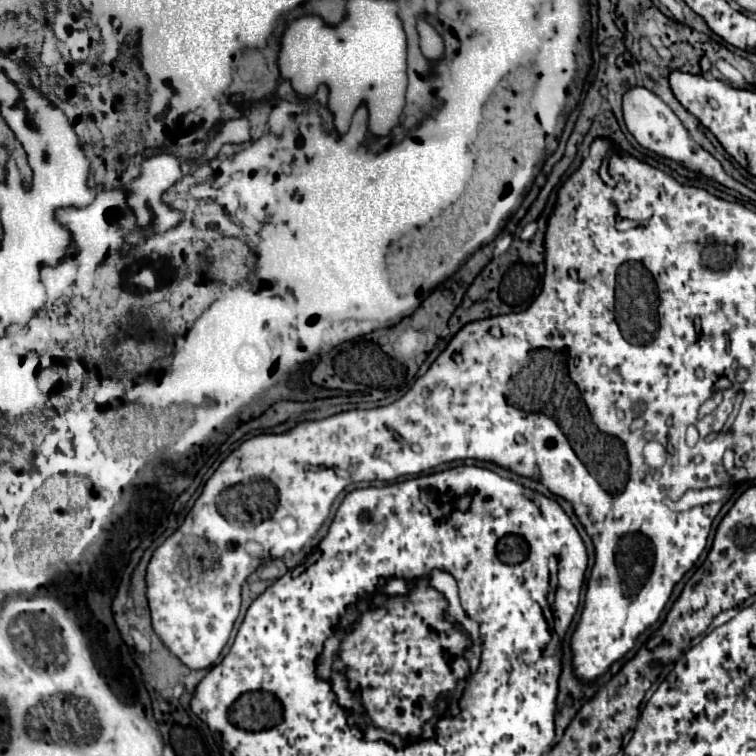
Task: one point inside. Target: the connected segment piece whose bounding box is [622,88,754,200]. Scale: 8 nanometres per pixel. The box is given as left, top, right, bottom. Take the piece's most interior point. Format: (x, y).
(655, 127)

